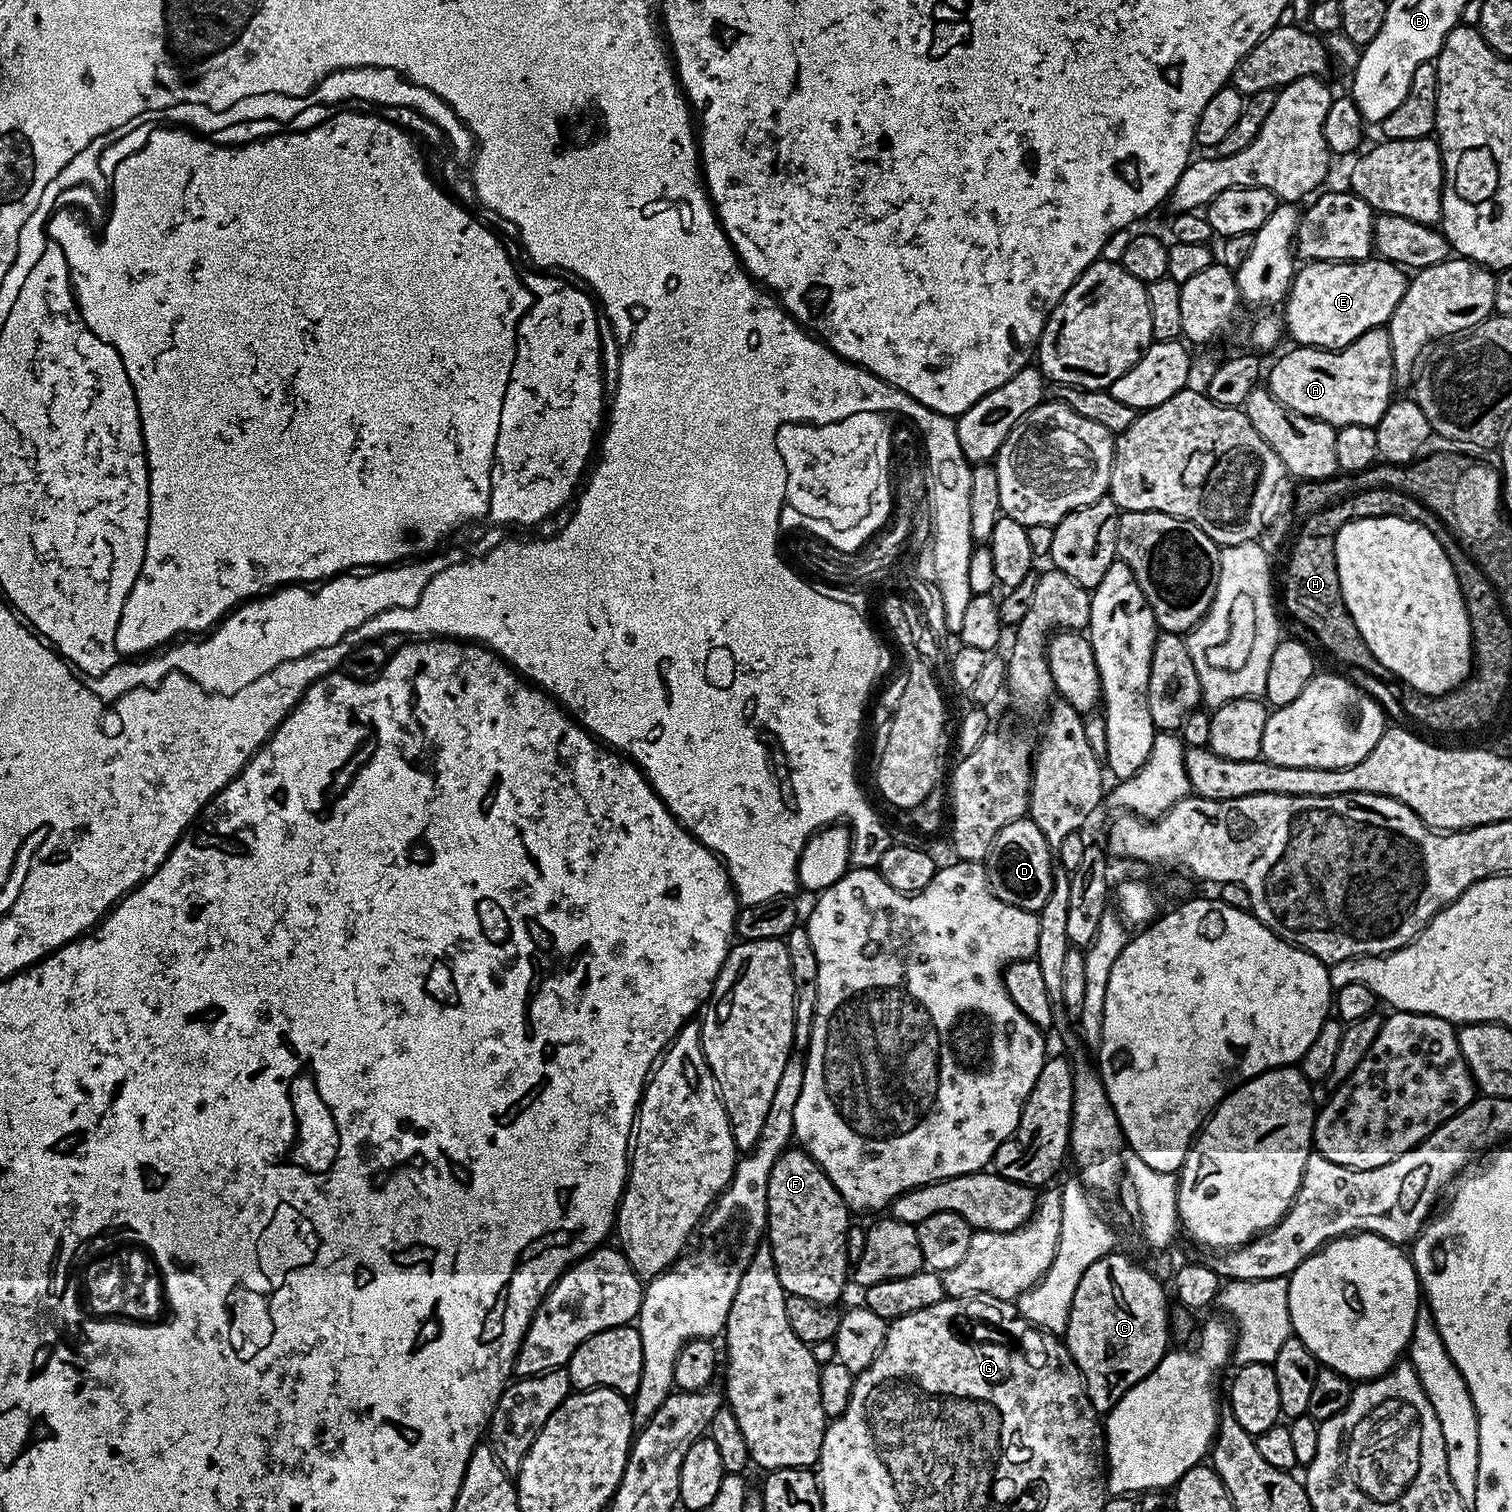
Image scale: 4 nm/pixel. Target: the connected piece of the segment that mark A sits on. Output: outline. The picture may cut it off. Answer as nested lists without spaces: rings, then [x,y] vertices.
[[[1387,327],[1371,328],[1339,350],[1292,346],[1285,356],[1277,358],[1269,372],[1267,369],[1266,387],[1282,406],[1318,418],[1335,429],[1347,424],[1375,426],[1394,396],[1392,347]]]

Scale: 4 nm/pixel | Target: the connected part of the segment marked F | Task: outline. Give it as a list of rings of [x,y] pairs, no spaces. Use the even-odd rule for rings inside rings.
[[[799,1146],[785,1148],[784,1152],[778,1158],[778,1162],[774,1162],[774,1170],[770,1170],[770,1174],[768,1175],[768,1223],[766,1225],[766,1240],[772,1247],[774,1266],[777,1268],[778,1279],[787,1292],[787,1295],[810,1298],[815,1304],[821,1306],[832,1306],[837,1303],[835,1300],[844,1292],[844,1283],[849,1283],[850,1280],[850,1261],[846,1254],[846,1234],[850,1227],[848,1215],[850,1215],[848,1205],[844,1203],[844,1199],[840,1197],[838,1190],[830,1182],[830,1178],[820,1169],[818,1162],[814,1162],[814,1158],[809,1156]]]

